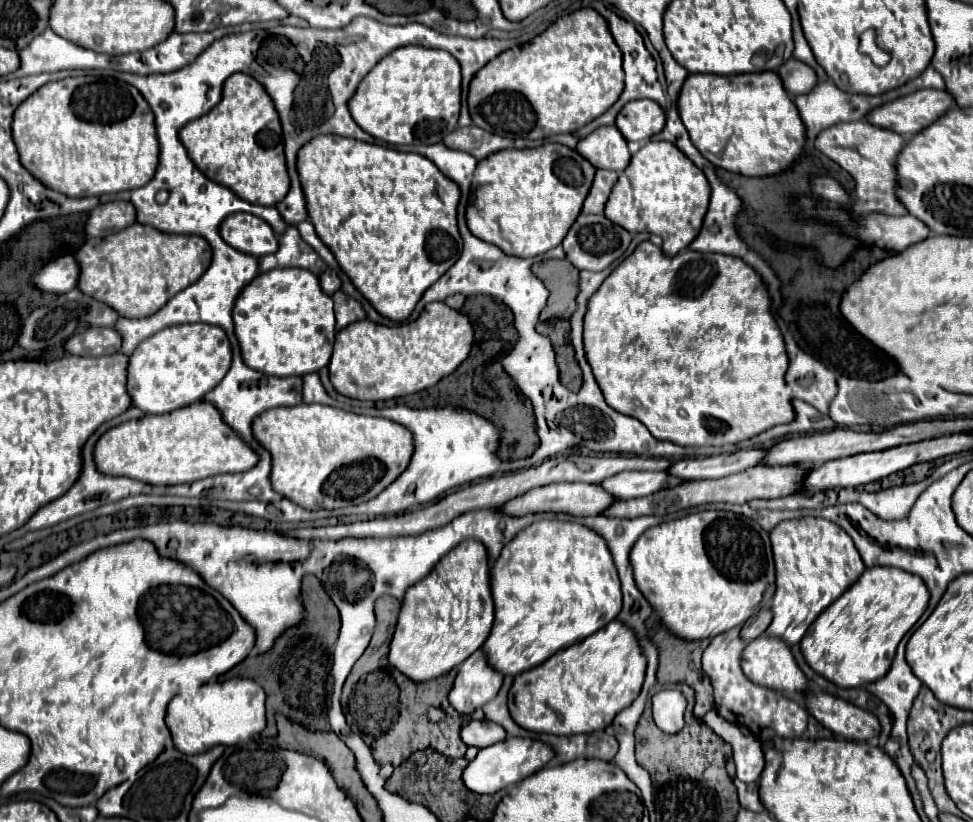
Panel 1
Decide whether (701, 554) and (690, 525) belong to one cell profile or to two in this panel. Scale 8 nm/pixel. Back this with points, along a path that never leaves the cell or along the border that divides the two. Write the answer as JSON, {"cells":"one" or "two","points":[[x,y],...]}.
{"cells":"one","points":[[691,541]]}

